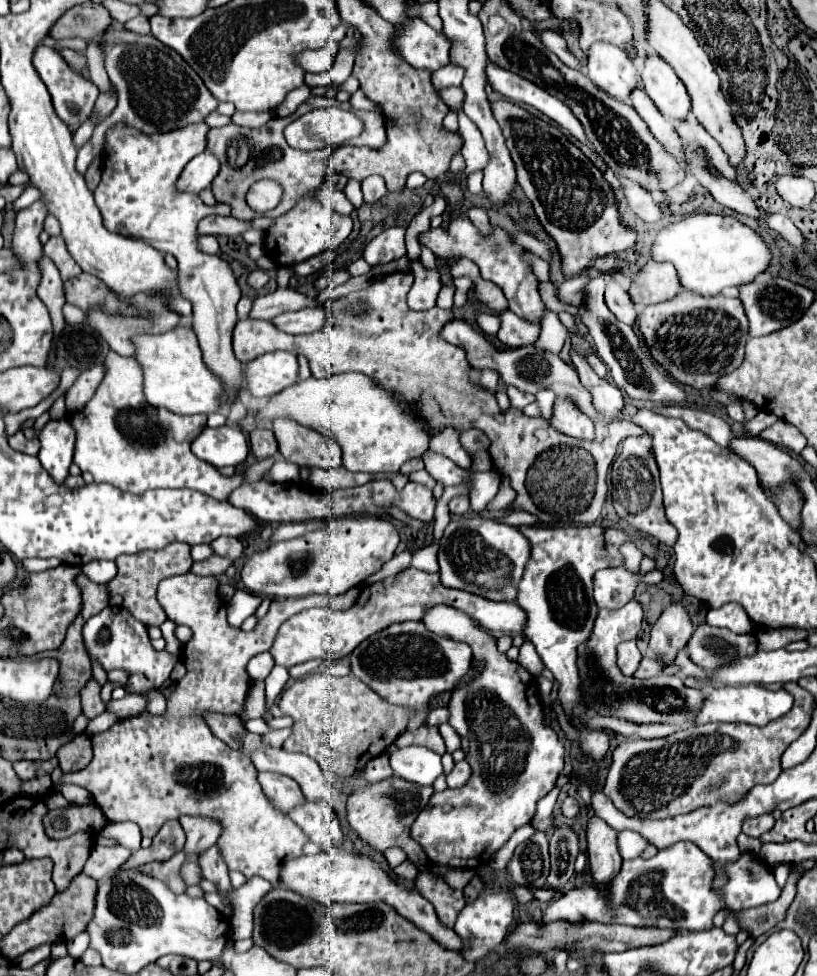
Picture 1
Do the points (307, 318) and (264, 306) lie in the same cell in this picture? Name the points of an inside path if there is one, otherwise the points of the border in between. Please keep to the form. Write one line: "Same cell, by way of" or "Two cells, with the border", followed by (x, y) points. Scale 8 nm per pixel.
Two cells, with the border (273, 320), (274, 317), (277, 317), (278, 315), (281, 315), (282, 313), (288, 311), (301, 311), (302, 309), (318, 308), (321, 306)

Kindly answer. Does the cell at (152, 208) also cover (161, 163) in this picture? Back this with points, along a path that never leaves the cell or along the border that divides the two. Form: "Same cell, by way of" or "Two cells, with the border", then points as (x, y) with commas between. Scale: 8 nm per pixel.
Same cell, by way of (151, 187)

